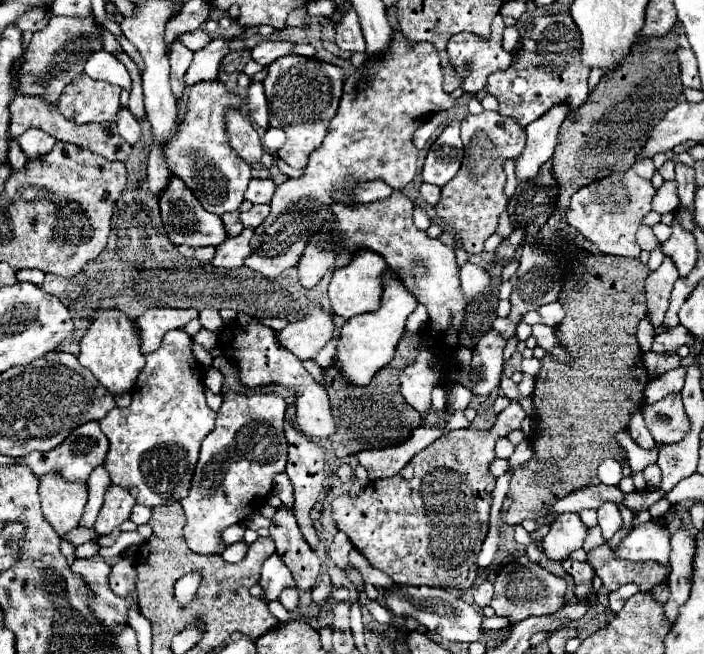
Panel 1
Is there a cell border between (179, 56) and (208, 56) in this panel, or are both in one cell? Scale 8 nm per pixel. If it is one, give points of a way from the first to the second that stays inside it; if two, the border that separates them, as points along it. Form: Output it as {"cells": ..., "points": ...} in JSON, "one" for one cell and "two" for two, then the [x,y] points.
{"cells":"two","points":[[186,88],[184,76],[186,75],[186,72],[188,71],[190,64],[192,63],[194,53]]}

